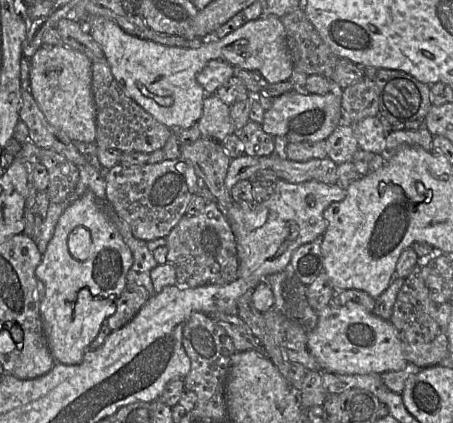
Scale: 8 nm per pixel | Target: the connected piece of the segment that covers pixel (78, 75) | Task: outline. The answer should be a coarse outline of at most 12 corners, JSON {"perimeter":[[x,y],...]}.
{"perimeter":[[64,45],[30,58],[30,93],[72,142],[95,142],[92,61]]}

